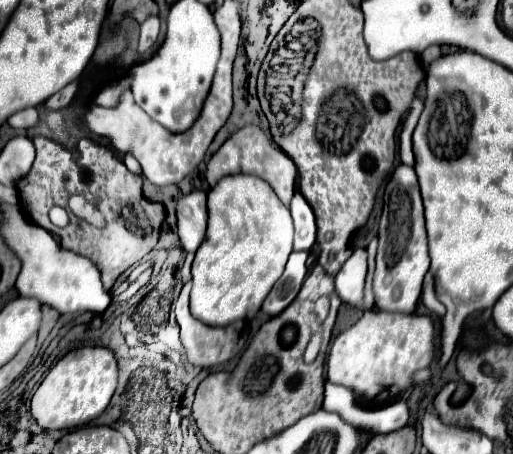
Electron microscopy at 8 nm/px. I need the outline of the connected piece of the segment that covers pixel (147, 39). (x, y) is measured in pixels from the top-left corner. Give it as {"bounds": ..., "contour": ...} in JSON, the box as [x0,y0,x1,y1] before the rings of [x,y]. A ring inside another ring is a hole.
{"bounds":[138,17,160,53],"contour":[[[148,17],[142,27],[140,27],[140,43],[138,43],[138,51],[144,53],[148,51],[156,39],[158,39],[158,33],[160,33],[160,19],[158,17]]]}

